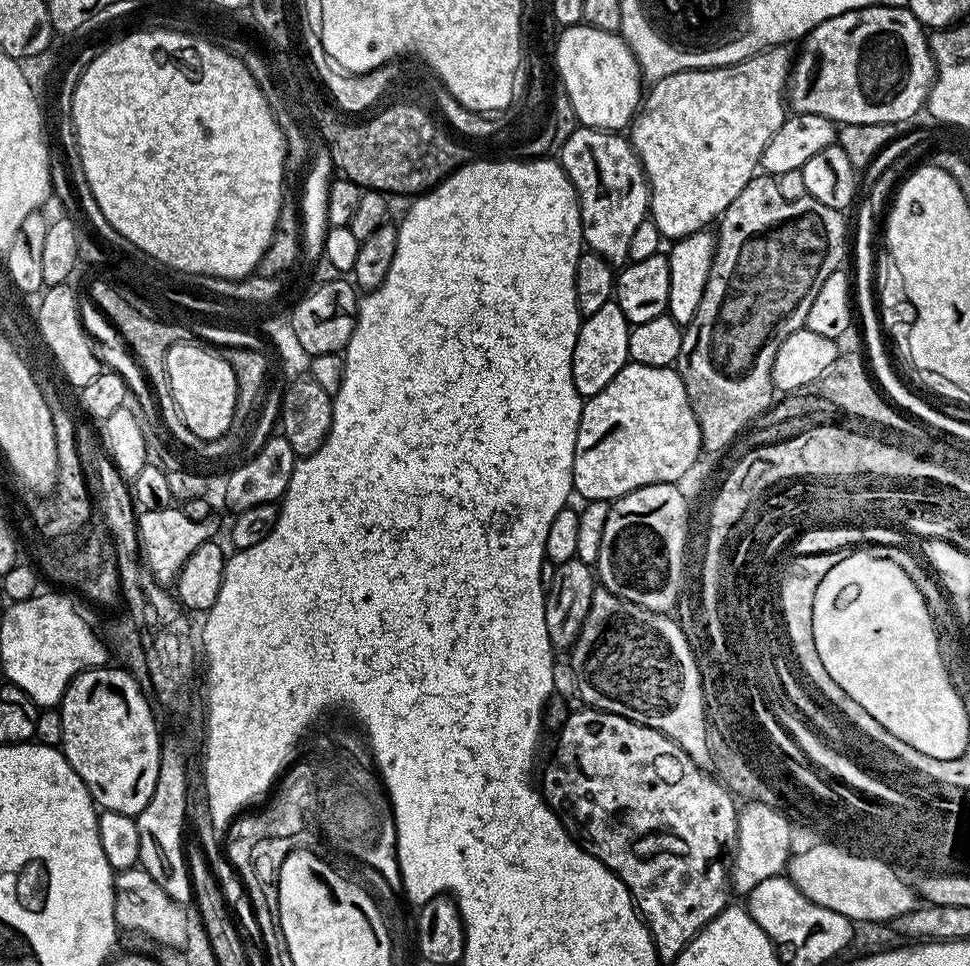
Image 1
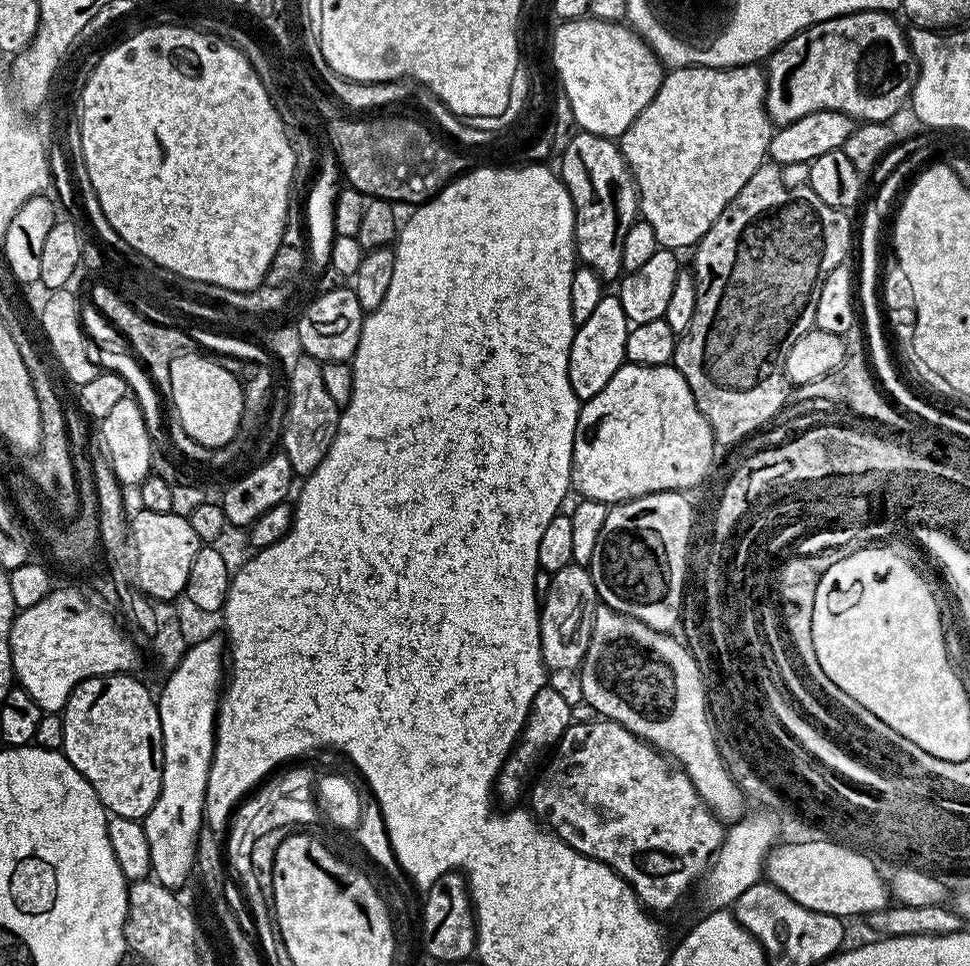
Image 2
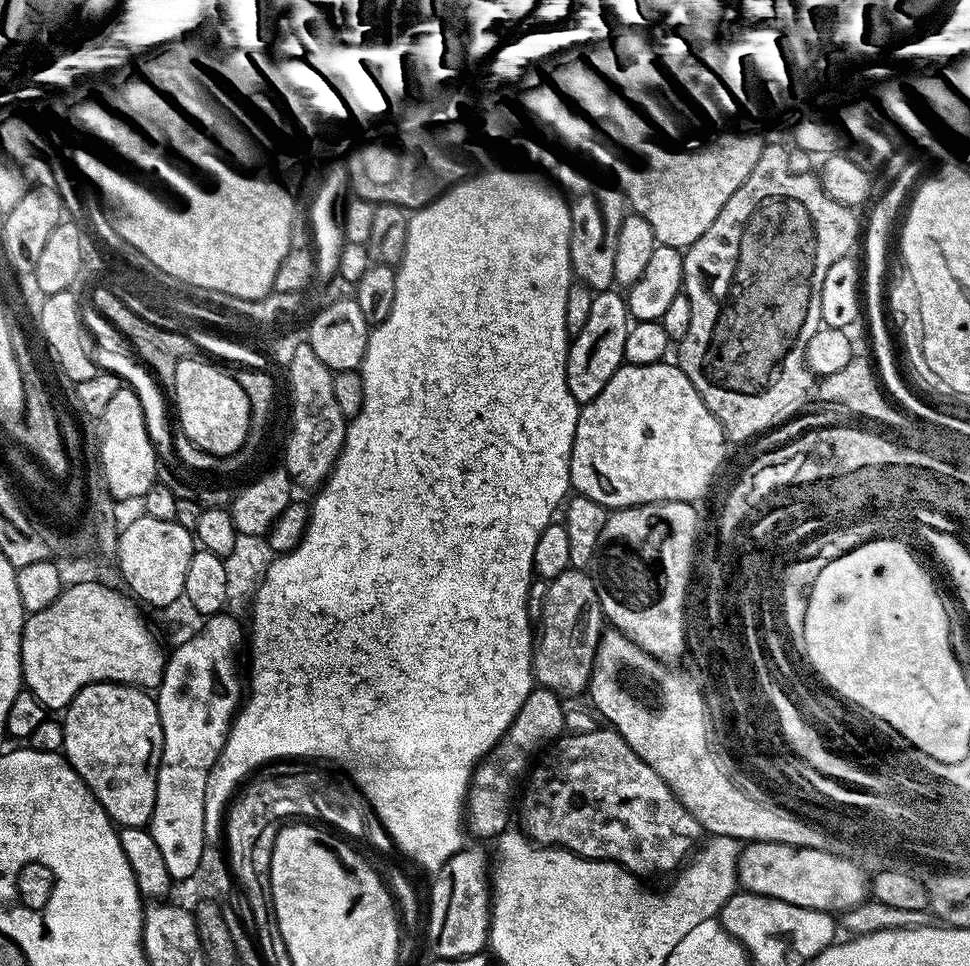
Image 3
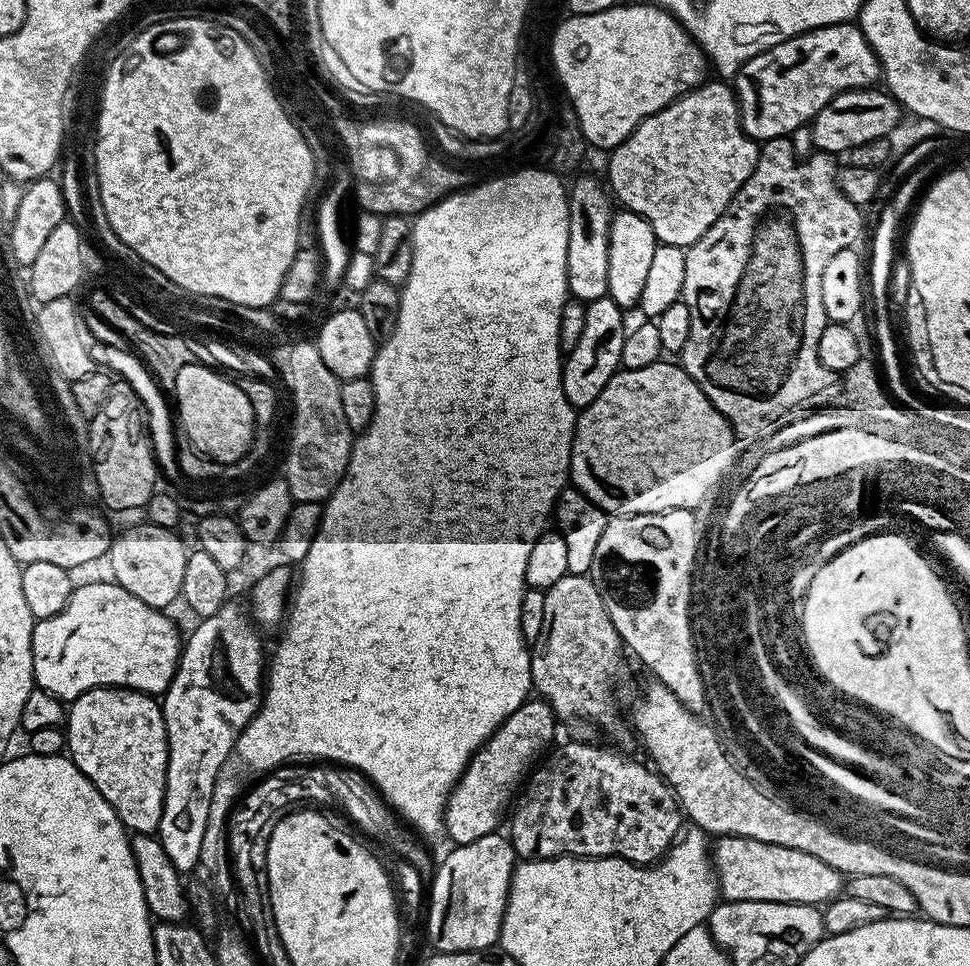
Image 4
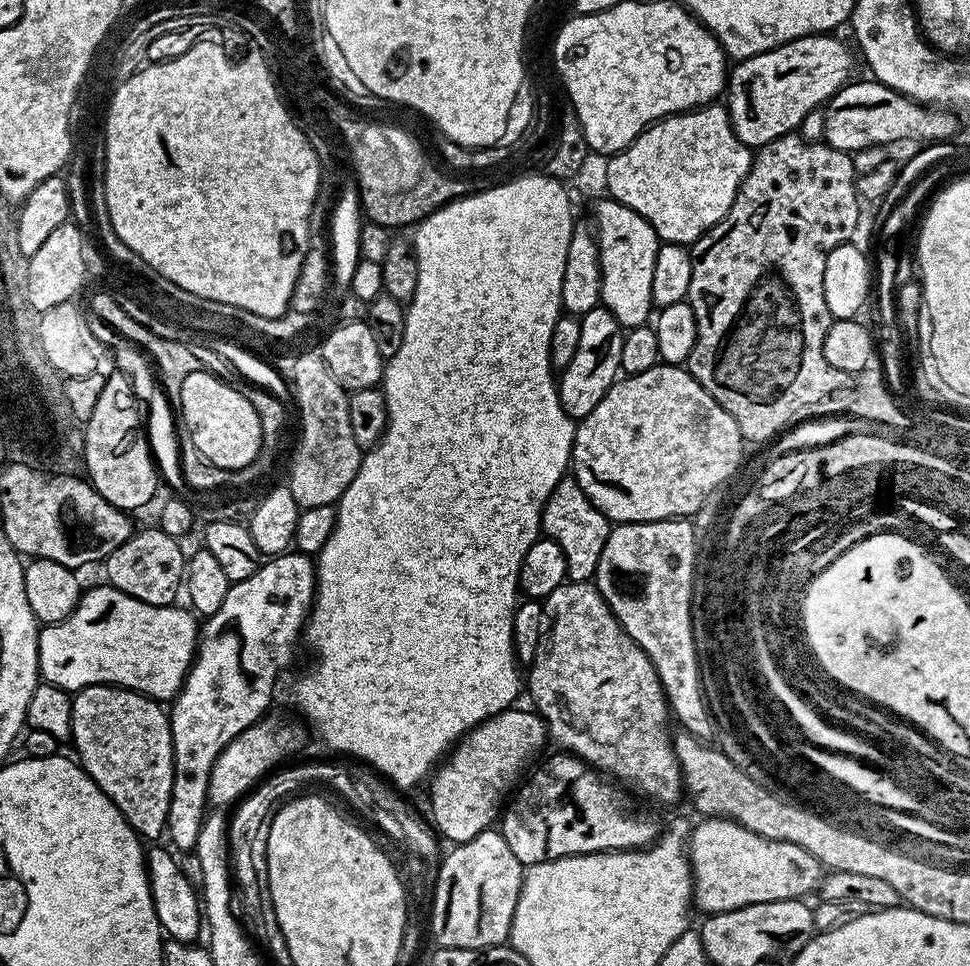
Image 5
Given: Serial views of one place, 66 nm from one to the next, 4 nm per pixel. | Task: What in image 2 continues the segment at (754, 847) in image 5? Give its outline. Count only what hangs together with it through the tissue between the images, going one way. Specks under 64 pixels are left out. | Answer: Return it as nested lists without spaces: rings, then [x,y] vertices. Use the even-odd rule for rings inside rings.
[[[823,838],[802,845],[780,842],[768,853],[763,875],[782,894],[794,898],[798,906],[841,918],[867,917],[868,913],[886,908],[890,893],[885,877],[876,869],[877,861],[863,851],[850,848],[832,838]]]

